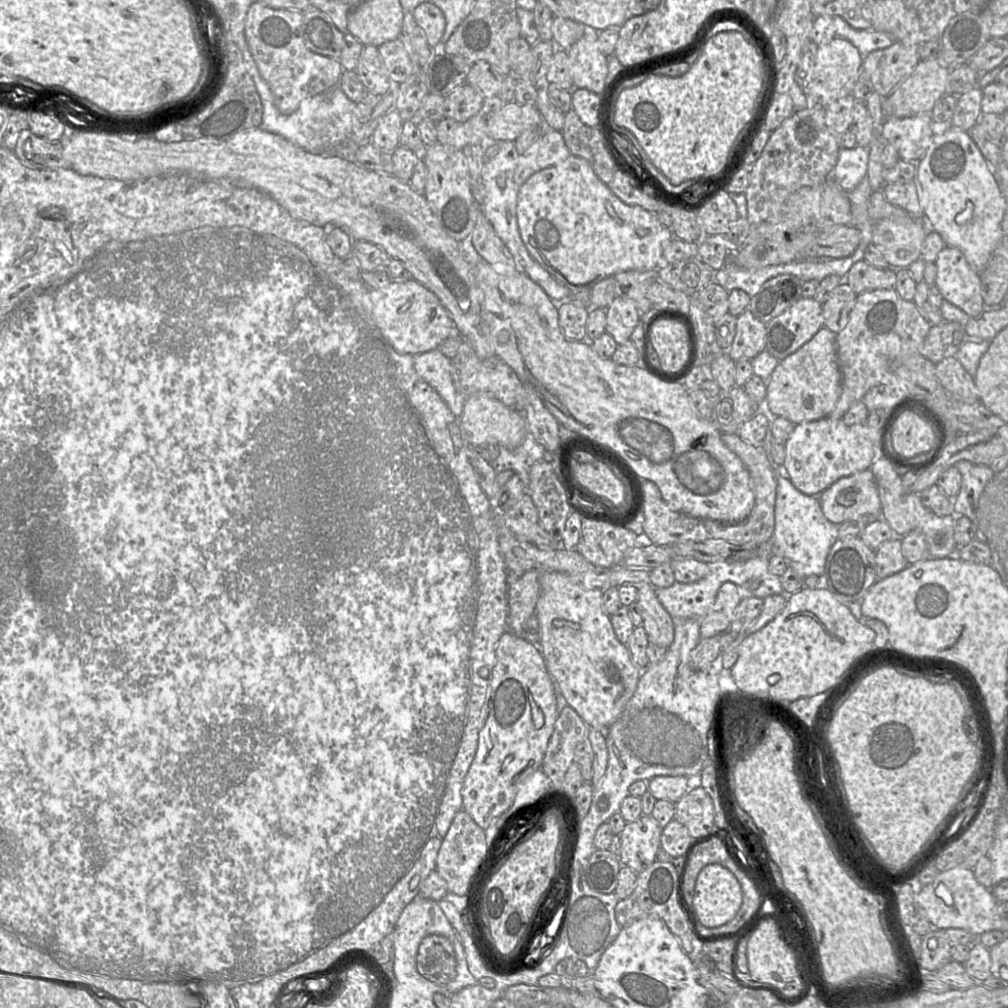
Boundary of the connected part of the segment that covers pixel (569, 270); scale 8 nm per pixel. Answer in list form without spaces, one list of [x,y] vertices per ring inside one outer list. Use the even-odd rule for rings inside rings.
[[[570,155],[562,162],[545,168],[531,175],[521,186],[517,199],[517,222],[523,243],[531,256],[546,269],[559,283],[568,287],[571,291],[589,291],[589,288],[597,281],[613,277],[615,274],[625,271],[656,271],[662,263],[663,249],[667,242],[674,238],[671,229],[661,225],[657,214],[653,214],[641,207],[626,204],[614,195],[608,186],[595,174],[591,165],[584,159]]]

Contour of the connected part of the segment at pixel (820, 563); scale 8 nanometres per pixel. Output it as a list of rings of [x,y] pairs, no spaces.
[[[779,464],[773,465],[777,482],[775,502],[775,526],[770,541],[779,550],[779,554],[785,558],[788,567],[806,576],[821,575],[825,569],[826,558],[831,546],[838,537],[838,526],[830,522],[823,514],[818,497],[809,496],[799,491],[790,481],[785,468]]]

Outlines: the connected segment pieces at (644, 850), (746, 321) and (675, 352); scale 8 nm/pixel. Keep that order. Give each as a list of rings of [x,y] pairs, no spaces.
[[[642,814],[636,821],[626,823],[620,834],[621,852],[619,858],[622,865],[629,866],[636,873],[640,873],[653,864],[661,847],[662,829],[651,815]]]
[[[748,309],[737,316],[736,334],[728,349],[734,361],[745,359],[751,361],[766,350],[766,326]]]
[[[658,320],[651,327],[650,340],[665,371],[676,372],[689,365],[692,357],[692,337],[686,321]]]

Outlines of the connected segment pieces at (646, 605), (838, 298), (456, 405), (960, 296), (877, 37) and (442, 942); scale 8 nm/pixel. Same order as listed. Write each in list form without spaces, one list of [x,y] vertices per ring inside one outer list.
[[[650,583],[626,584],[626,585],[635,585],[636,588],[638,589],[637,600],[632,607],[629,607],[630,613],[636,625],[641,625],[644,628],[645,632],[647,633],[650,643],[656,644],[658,647],[661,647],[661,648],[668,648],[674,640],[675,628],[674,628],[672,617],[664,609],[664,607],[661,605],[658,598],[656,597],[656,594],[655,594],[656,587],[653,587]]]
[[[847,285],[837,286],[822,303],[823,327],[839,333],[848,323],[849,315],[857,299],[857,294]]]
[[[439,349],[413,355],[419,374],[434,387],[456,416],[463,412],[466,397],[456,387],[451,373],[451,358]]]
[[[946,247],[936,261],[935,286],[943,300],[957,306],[970,317],[985,311],[980,274],[969,265],[957,248]]]
[[[833,17],[836,36],[851,42],[864,57],[869,53],[890,47],[895,41],[888,33],[875,30],[857,30],[841,17]]]
[[[438,934],[426,936],[417,952],[416,968],[425,979],[448,984],[457,973],[458,955],[452,941]]]

